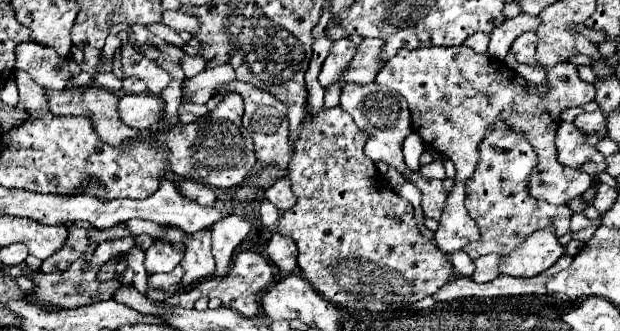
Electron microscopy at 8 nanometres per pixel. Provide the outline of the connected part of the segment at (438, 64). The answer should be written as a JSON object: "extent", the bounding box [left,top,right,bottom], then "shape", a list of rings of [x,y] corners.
{"extent":[374,45,596,254],"shape":[[[464,45],[433,46],[412,51],[402,49],[382,66],[374,82],[396,90],[406,98],[412,114],[412,130],[424,142],[428,142],[434,152],[446,156],[456,166],[456,182],[448,196],[448,206],[442,214],[440,226],[434,232],[436,244],[448,254],[480,240],[480,232],[464,208],[464,184],[480,160],[478,146],[484,140],[484,134],[498,122],[508,124],[510,130],[516,130],[516,134],[524,134],[538,156],[532,184],[528,184],[528,194],[532,194],[536,200],[548,204],[566,204],[568,200],[584,194],[592,184],[588,174],[564,170],[556,158],[554,136],[560,124],[560,112],[564,108],[590,102],[596,96],[594,86],[578,78],[576,66],[572,62],[564,61],[546,68],[546,82],[542,84],[544,112],[540,112],[540,106],[530,100],[534,98],[530,94],[532,90],[528,84],[522,84],[524,80],[516,76],[514,70],[510,70],[498,58],[476,54]]]}

